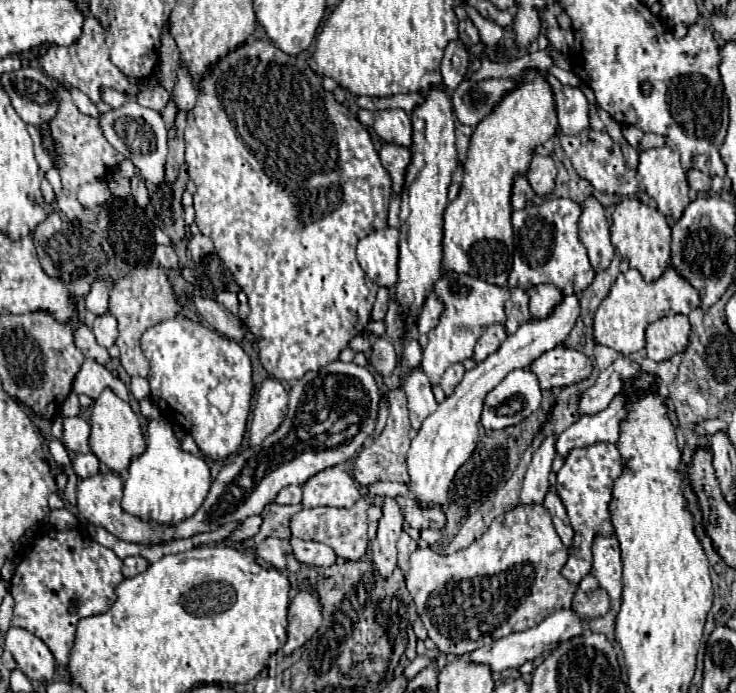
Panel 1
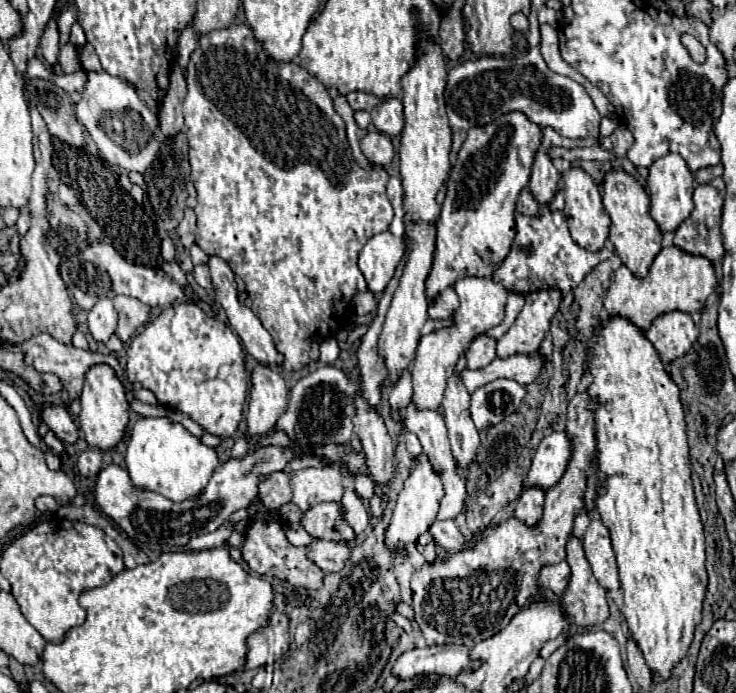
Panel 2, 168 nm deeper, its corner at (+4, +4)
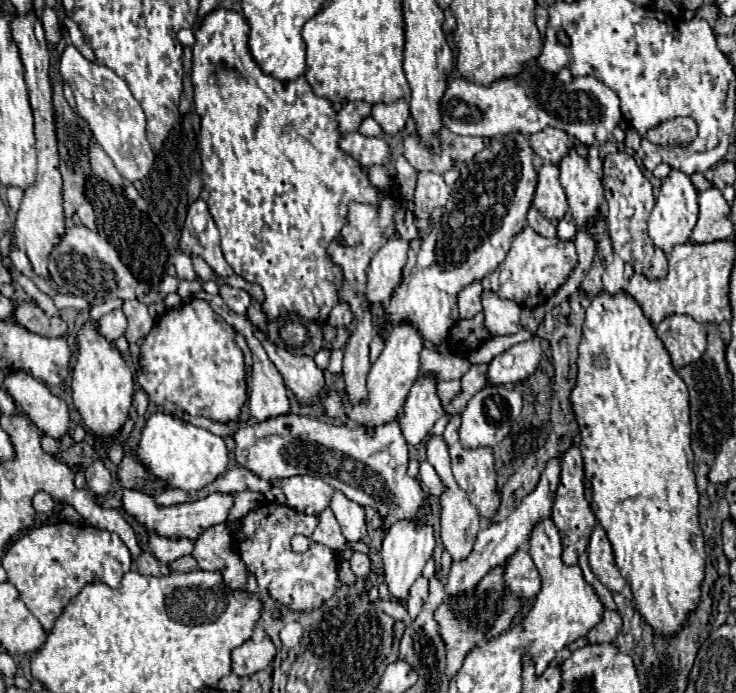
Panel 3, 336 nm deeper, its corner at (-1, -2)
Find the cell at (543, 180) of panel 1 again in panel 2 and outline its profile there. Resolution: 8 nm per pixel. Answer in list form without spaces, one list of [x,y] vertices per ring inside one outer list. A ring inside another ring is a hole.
[[[539,148],[531,166],[531,178],[527,188],[531,190],[531,194],[535,196],[535,200],[545,206],[553,200],[557,188],[559,188],[559,174],[551,162],[551,158],[547,156],[545,148]]]

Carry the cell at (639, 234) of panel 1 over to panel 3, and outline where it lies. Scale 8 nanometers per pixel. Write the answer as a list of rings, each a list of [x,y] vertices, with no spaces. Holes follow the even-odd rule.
[[[626,152],[608,154],[604,158],[604,198],[608,204],[606,212],[606,224],[608,234],[612,238],[614,254],[620,256],[624,262],[634,266],[636,274],[644,274],[646,278],[664,278],[668,272],[666,254],[652,244],[652,240],[646,234],[646,220],[654,208],[654,196],[652,196],[652,184],[642,174],[636,160]]]

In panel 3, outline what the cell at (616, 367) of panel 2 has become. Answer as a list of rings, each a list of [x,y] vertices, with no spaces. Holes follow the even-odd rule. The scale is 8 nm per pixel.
[[[620,290],[614,296],[600,292],[588,306],[578,346],[578,378],[570,400],[580,430],[584,484],[590,506],[608,534],[618,570],[632,586],[638,612],[654,628],[670,632],[698,604],[706,558],[704,536],[698,524],[698,490],[692,472],[688,390],[674,370],[662,340],[656,336],[656,328],[628,292]]]

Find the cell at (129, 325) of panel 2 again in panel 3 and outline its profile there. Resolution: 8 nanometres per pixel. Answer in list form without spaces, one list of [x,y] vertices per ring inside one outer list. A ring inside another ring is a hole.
[[[128,300],[122,306],[126,318],[128,318],[128,330],[126,330],[126,338],[130,342],[132,352],[138,350],[140,342],[144,340],[144,336],[152,330],[154,318],[148,314],[148,306],[138,302],[138,300]]]

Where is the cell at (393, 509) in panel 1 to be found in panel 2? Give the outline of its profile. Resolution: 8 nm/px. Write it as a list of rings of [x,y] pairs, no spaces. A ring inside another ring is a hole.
[[[365,398],[357,400],[357,418],[353,420],[355,434],[363,444],[367,456],[369,478],[375,484],[389,484],[393,476],[393,440],[389,438],[383,418],[375,414]]]

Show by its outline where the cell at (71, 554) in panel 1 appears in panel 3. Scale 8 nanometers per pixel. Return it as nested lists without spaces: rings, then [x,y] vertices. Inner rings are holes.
[[[70,522],[34,528],[30,534],[18,538],[2,560],[2,566],[18,588],[22,602],[40,620],[46,632],[82,586],[100,580],[110,588],[118,588],[124,572],[130,570],[130,564],[130,552],[116,534]]]

